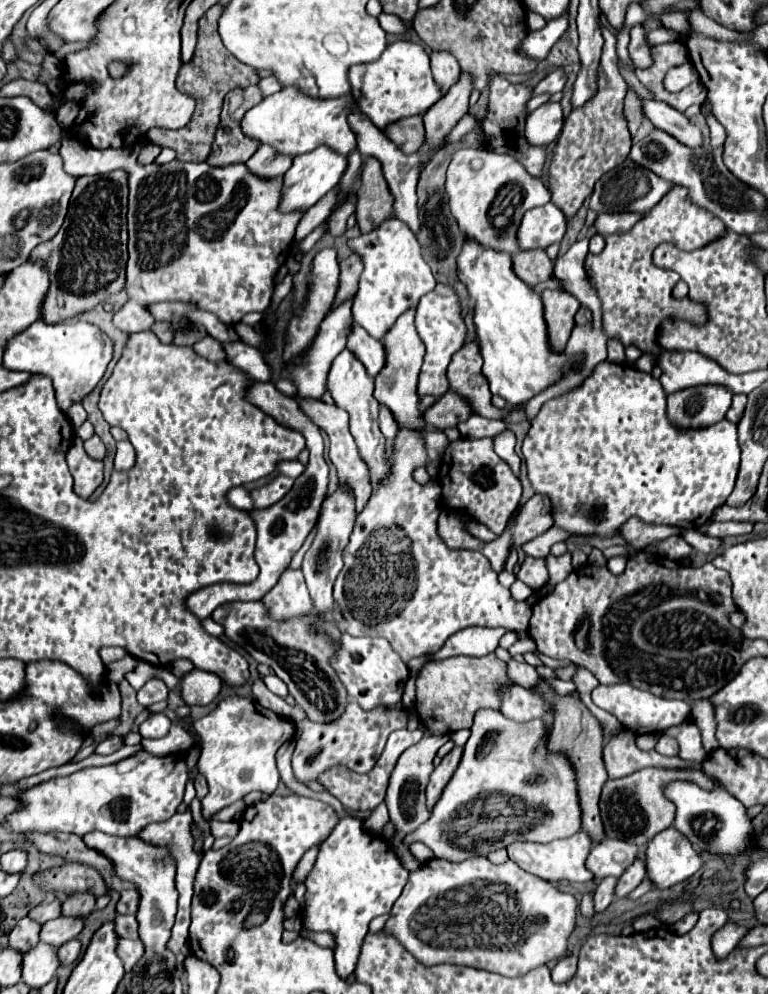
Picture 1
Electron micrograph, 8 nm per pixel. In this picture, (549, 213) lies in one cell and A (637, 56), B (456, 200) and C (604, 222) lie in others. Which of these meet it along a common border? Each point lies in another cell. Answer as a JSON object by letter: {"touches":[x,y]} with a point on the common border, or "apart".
{"A":"apart","B":{"touches":[521,220]},"C":"apart"}

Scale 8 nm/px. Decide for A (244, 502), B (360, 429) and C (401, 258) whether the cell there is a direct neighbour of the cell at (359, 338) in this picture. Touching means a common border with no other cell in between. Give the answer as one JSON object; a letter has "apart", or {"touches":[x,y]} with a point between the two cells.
{"A":"apart","B":{"touches":[360,362]},"C":{"touches":[366,331]}}

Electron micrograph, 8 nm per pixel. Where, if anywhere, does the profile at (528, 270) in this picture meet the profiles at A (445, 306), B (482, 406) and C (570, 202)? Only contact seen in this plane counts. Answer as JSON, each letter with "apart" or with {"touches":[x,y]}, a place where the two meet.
{"A":"apart","B":"apart","C":"apart"}

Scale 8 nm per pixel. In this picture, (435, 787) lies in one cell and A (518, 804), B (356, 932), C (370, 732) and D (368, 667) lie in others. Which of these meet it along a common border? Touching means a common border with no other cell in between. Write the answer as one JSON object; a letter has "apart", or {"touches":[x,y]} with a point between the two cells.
{"A":{"touches":[450,780]},"B":"apart","C":"apart","D":"apart"}

